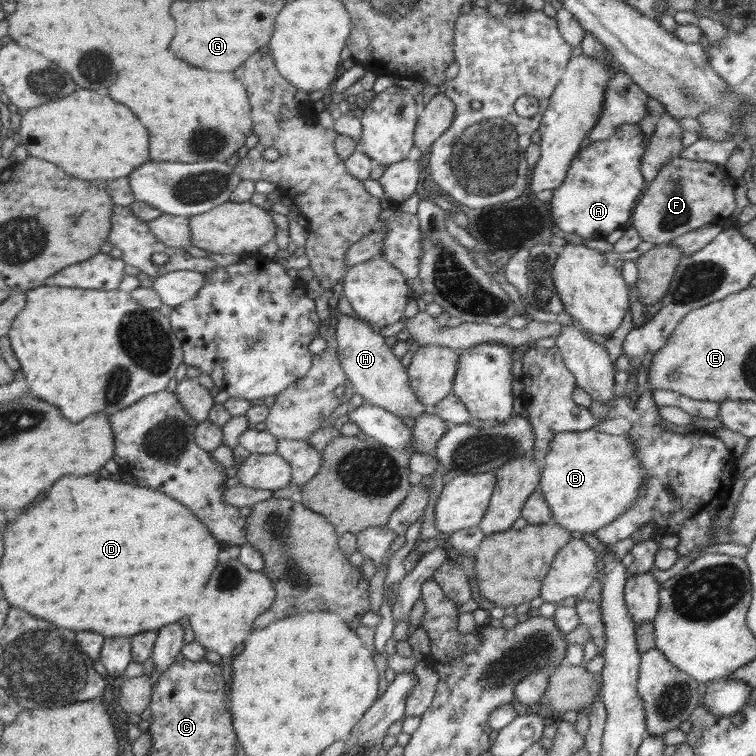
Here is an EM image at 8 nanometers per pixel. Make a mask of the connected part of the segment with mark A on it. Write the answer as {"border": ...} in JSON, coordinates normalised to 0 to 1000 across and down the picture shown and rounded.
{"border":[[[828,164],[802,185],[780,188],[759,206],[746,241],[731,251],[725,269],[729,288],[749,310],[762,310],[774,320],[796,317],[820,302],[832,298],[840,269],[856,246],[847,229],[848,208],[854,188],[845,167]]]}

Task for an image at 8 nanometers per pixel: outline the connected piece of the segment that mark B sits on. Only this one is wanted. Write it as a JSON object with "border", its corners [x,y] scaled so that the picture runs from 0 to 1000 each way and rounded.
{"border":[[[791,567],[759,573],[735,574],[721,603],[721,616],[714,624],[718,656],[730,677],[730,689],[749,701],[786,706],[796,696],[812,690],[831,676],[845,659],[847,643],[852,640],[854,618],[844,608],[843,590],[832,574],[802,574]]]}

